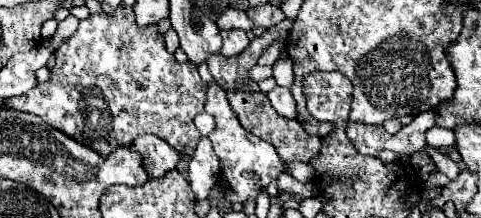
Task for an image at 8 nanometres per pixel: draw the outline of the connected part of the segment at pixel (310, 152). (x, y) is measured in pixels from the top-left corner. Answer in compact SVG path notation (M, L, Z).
M275 26L269 28L263 36L255 38L255 40L245 48L245 52L241 52L239 56L229 56L229 58L223 56L223 54L211 56L211 60L207 60L209 72L213 74L213 80L215 80L221 88L225 88L227 98L229 98L229 104L231 104L231 108L235 110L235 114L239 116L239 122L241 122L241 126L243 126L245 130L249 130L249 132L253 132L255 136L263 138L265 142L273 144L273 146L277 148L277 152L279 152L279 156L281 156L285 162L309 162L311 158L315 158L315 156L319 154L319 150L321 150L321 138L309 134L297 120L289 120L289 118L277 114L275 108L271 106L269 98L267 98L265 94L261 94L257 82L249 80L249 74L247 74L249 68L257 64L259 56L263 54L263 50L265 50L273 40L275 40Z

